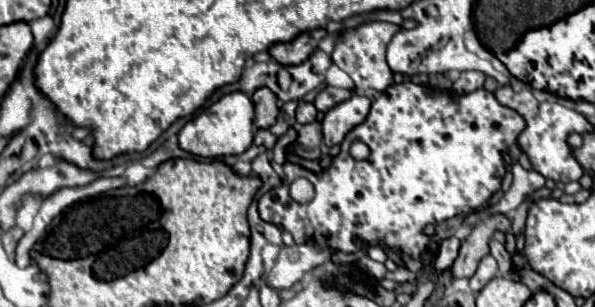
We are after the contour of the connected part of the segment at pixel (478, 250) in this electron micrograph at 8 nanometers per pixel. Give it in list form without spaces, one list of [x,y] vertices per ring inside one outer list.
[[[490,214],[488,218],[484,218],[482,222],[478,222],[470,236],[462,242],[460,246],[460,254],[452,264],[452,274],[454,276],[472,276],[478,268],[478,262],[490,254],[490,240],[494,236],[494,232],[508,232],[510,230],[510,220],[504,214]]]

